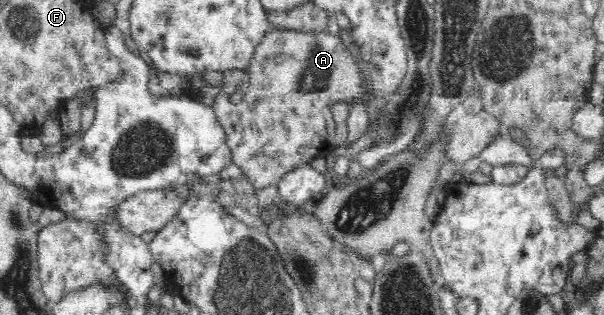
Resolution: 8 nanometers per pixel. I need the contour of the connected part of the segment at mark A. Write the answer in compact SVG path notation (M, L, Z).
M270 27L267 30L265 38L259 43L259 46L256 48L255 54L253 55L250 62L250 69L246 74L247 79L247 87L245 88L245 95L241 97L241 101L239 103L231 103L229 97L226 93L221 90L219 95L217 95L215 99L215 104L212 109L217 117L217 122L222 125L225 141L228 147L228 150L231 152L232 161L231 163L235 163L239 169L241 169L241 173L248 178L248 181L256 188L256 190L269 188L272 186L277 186L279 181L287 174L290 173L293 169L299 167L299 165L309 164L313 157L319 157L320 155L327 154L332 151L333 147L336 146L335 139L335 119L333 113L333 107L338 104L345 104L345 106L351 106L357 104L363 105L365 104L365 108L367 108L367 116L368 123L372 123L375 125L380 118L385 118L388 113L387 101L391 99L391 96L387 98L383 98L383 94L375 93L371 86L368 86L366 83L367 74L363 73L362 66L362 55L360 53L353 53L351 49L357 49L355 45L349 47L347 43L343 43L343 39L341 37L337 37L337 35L333 35L333 33L329 33L329 30L294 30L291 28L277 28Z

